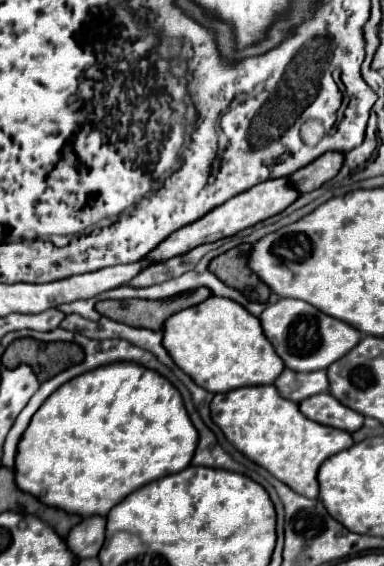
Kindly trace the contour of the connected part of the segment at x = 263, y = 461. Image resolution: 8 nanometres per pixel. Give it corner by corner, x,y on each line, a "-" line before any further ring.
255,385
217,393
211,401
211,419
219,425
227,441
247,459
267,469
275,479
287,483
295,493
307,495
309,499
317,499
319,495
317,471
321,463
353,445
347,431
319,425
303,417
299,405
283,399
275,385

